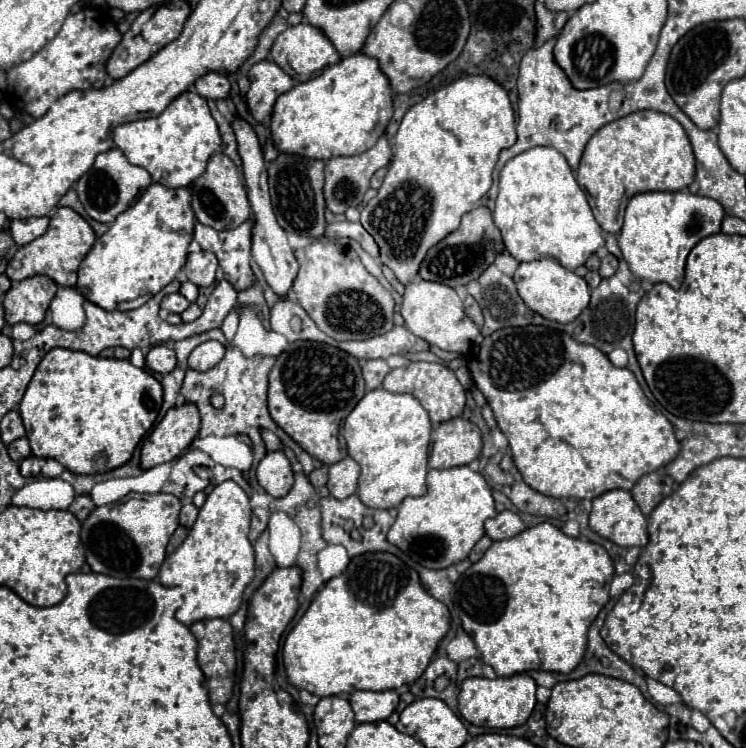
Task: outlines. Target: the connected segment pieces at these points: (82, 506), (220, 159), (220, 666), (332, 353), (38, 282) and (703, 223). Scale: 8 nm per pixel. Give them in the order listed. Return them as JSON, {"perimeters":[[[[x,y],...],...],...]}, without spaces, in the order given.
{"perimeters":[[[[76,495],[74,501],[72,501],[72,505],[68,507],[68,511],[74,513],[80,521],[84,521],[84,519],[92,513],[94,507],[96,507],[96,505],[94,505],[94,501],[90,499],[90,495]]],[[[214,153],[206,165],[206,171],[190,185],[192,189],[192,211],[202,225],[214,229],[234,229],[244,223],[250,215],[250,203],[246,189],[236,165],[224,153]]],[[[204,619],[190,625],[190,631],[198,639],[198,663],[206,675],[206,687],[210,693],[212,705],[228,703],[232,697],[234,687],[234,669],[236,669],[236,655],[234,655],[234,637],[232,627],[226,619]]],[[[294,341],[278,355],[272,371],[270,371],[270,387],[268,387],[268,409],[272,419],[312,457],[320,459],[326,465],[338,463],[344,459],[346,453],[346,441],[342,437],[342,423],[350,415],[350,411],[358,405],[358,401],[364,397],[364,379],[360,361],[352,357],[350,353],[316,341]]],[[[34,275],[12,285],[4,295],[6,323],[38,325],[44,319],[50,299],[54,299],[56,295],[56,289],[58,285],[46,275]]],[[[638,193],[626,205],[624,225],[618,237],[622,255],[636,279],[668,283],[678,289],[684,281],[684,265],[692,247],[720,231],[724,209],[718,201],[694,193]]]]}

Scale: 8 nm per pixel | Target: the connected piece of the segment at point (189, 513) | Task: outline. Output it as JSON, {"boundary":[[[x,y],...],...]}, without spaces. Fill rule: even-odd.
{"boundary":[[[186,503],[182,505],[182,511],[180,511],[180,525],[184,525],[186,529],[190,529],[194,525],[198,517],[198,509],[194,507],[194,503]]]}

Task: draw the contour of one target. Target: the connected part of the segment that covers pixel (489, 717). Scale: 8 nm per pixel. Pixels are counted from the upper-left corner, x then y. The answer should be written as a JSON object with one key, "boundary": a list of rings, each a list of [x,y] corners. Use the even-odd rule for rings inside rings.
{"boundary":[[[512,675],[512,677],[468,677],[464,679],[458,695],[458,711],[460,715],[480,727],[488,729],[510,729],[524,725],[536,705],[536,681],[530,675]]]}

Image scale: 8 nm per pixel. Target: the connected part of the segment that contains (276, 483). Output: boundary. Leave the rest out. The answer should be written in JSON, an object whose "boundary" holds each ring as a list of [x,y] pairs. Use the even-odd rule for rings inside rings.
{"boundary":[[[270,451],[260,461],[256,477],[260,487],[266,489],[272,497],[282,497],[290,491],[288,487],[288,459],[282,451]]]}

